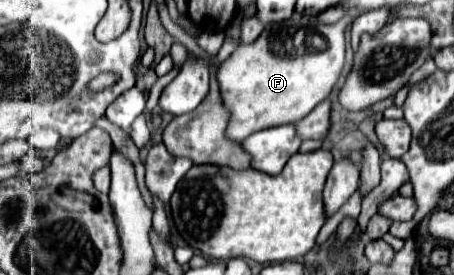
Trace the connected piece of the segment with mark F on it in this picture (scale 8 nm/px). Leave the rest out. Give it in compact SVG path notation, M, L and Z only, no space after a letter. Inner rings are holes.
M298 19L270 23L254 43L242 43L224 63L220 63L216 81L222 103L230 113L226 137L234 143L242 143L256 131L300 121L324 101L342 73L344 27L344 21L334 25L314 21L306 33L300 33L298 43Z

